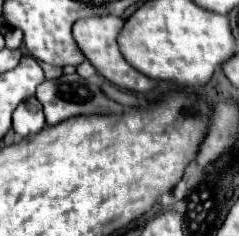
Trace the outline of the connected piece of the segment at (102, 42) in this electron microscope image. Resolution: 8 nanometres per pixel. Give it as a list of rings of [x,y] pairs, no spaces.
[[[93,16],[93,18],[83,18],[77,20],[73,24],[73,38],[77,42],[77,46],[81,48],[81,52],[85,54],[85,58],[95,66],[95,70],[105,76],[111,84],[125,88],[125,90],[133,90],[133,92],[149,92],[155,84],[153,80],[149,80],[147,76],[143,76],[141,72],[137,72],[135,68],[131,68],[125,58],[119,52],[117,46],[117,34],[123,28],[123,20],[117,16]]]

